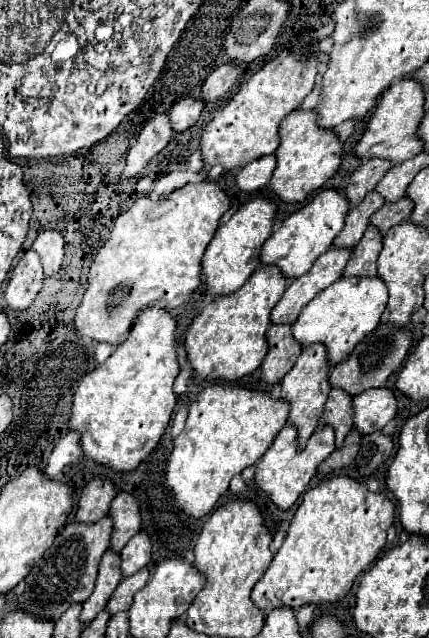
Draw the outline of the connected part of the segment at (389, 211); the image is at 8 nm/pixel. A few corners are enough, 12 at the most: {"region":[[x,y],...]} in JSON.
{"region":[[412,201],[378,209],[370,223],[386,235],[388,229],[408,221]]}

